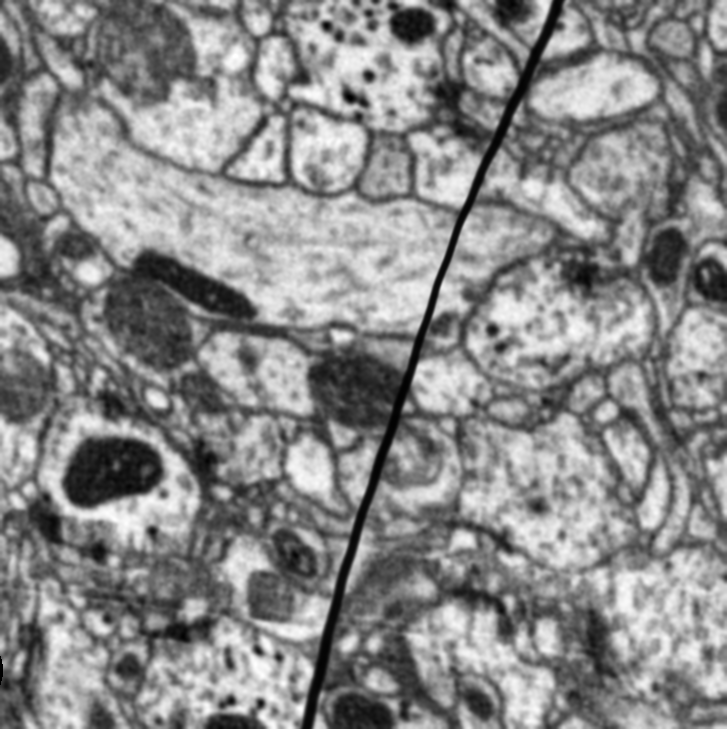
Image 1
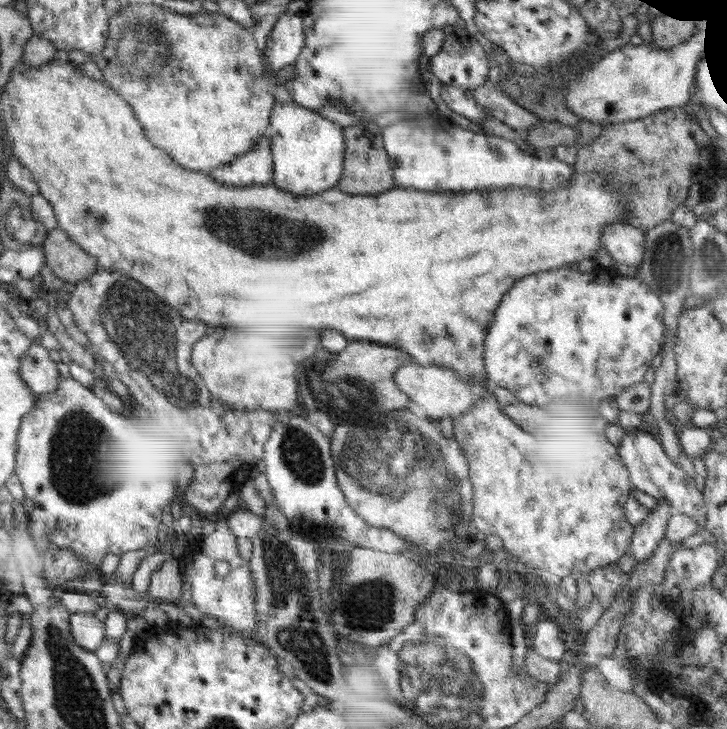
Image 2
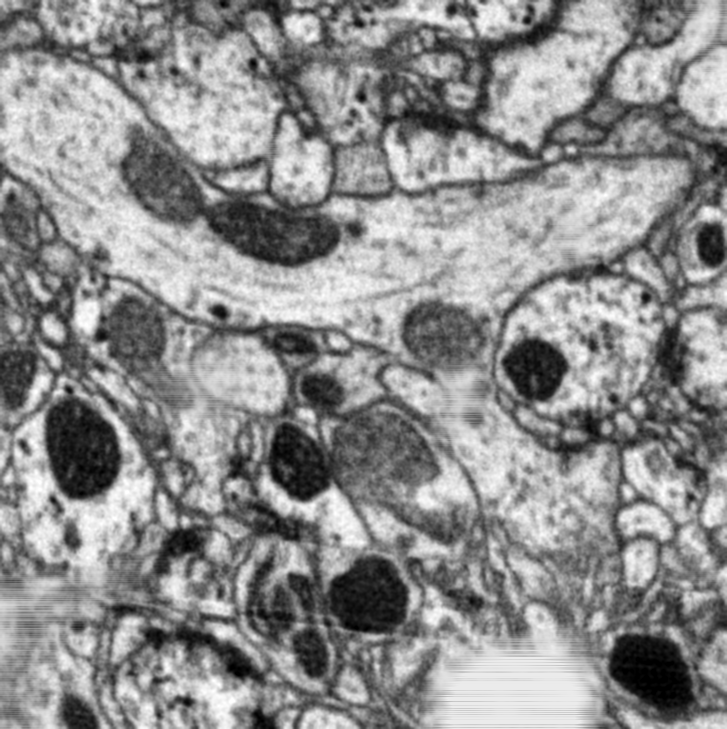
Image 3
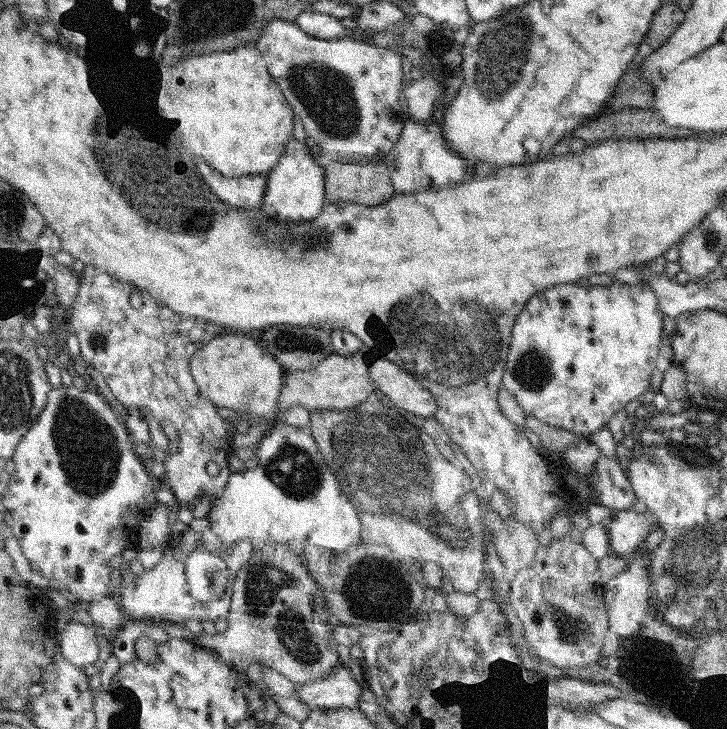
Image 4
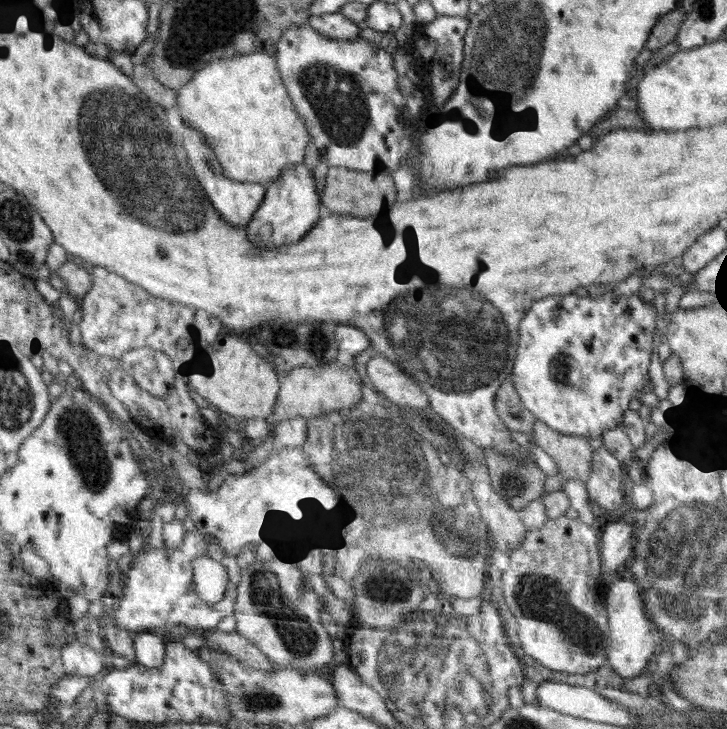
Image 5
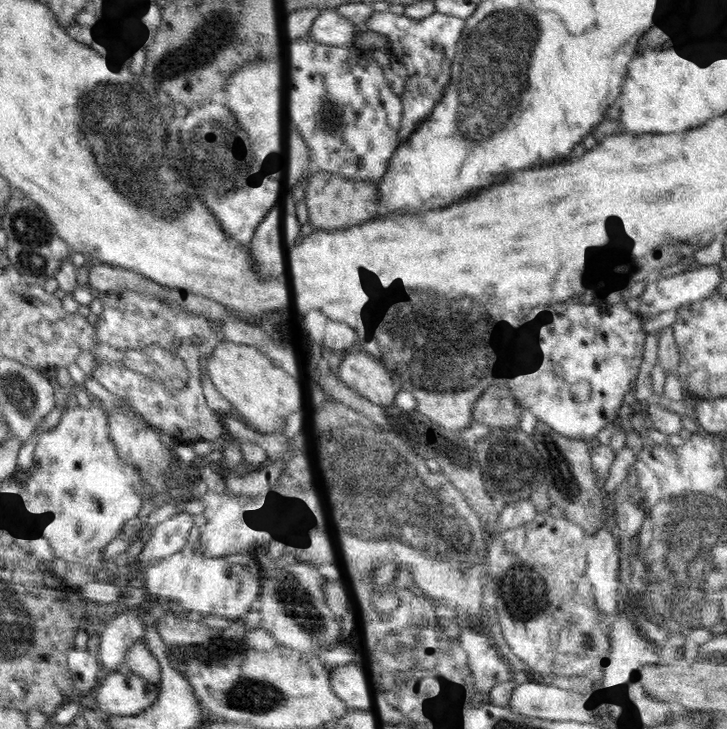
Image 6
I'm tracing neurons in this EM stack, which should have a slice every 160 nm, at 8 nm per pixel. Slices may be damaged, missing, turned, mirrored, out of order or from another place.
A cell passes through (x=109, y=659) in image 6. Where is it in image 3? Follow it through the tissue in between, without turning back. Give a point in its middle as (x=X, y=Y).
(x=169, y=586)

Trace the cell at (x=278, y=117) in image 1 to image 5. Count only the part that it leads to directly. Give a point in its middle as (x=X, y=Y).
(x=236, y=202)

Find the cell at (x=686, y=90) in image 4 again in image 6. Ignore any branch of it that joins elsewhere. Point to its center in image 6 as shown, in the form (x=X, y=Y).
(x=671, y=90)

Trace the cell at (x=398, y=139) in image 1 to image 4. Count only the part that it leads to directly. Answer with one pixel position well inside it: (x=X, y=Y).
(x=371, y=185)

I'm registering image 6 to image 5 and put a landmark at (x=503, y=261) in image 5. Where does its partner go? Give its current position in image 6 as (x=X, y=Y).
(x=492, y=262)

